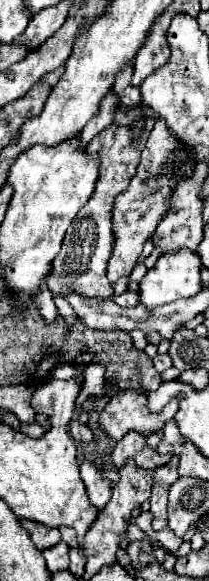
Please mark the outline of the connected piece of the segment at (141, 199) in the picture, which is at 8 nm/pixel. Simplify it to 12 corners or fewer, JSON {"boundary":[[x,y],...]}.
{"boundary":[[155,122],[115,198],[107,278],[127,278],[191,154]]}

